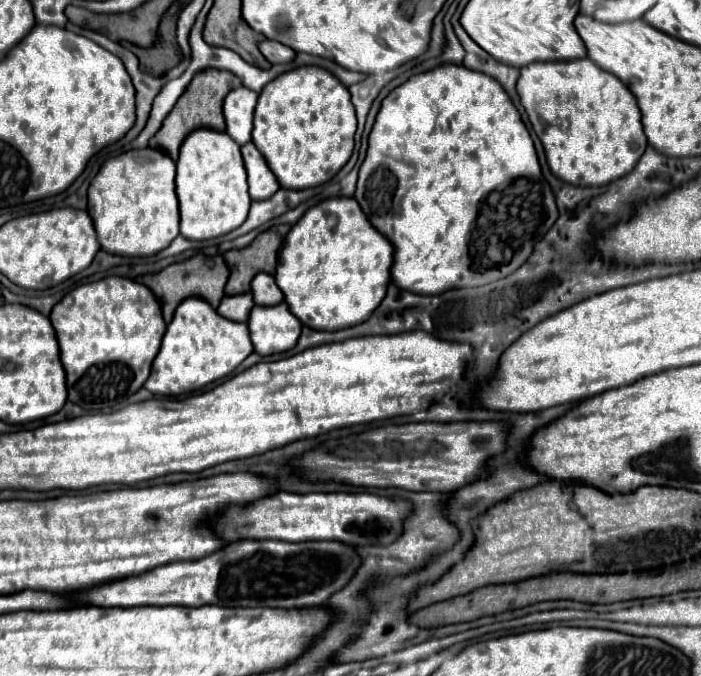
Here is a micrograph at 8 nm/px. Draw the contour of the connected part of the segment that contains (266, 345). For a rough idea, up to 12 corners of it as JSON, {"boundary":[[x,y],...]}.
{"boundary":[[285,302],[253,308],[249,330],[261,356],[291,350],[301,322]]}

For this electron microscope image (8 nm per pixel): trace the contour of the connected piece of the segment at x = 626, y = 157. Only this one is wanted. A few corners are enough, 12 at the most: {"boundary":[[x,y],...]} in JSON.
{"boundary":[[589,58],[521,68],[551,172],[601,186],[647,148],[625,84]]}

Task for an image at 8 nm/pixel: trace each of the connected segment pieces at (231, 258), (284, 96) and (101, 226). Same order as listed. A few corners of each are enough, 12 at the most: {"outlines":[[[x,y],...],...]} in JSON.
{"outlines":[[[277,224],[249,246],[225,252],[225,294],[251,290],[259,272],[273,274],[291,226]],[[299,66],[259,94],[253,144],[283,188],[353,152],[349,90]],[[109,158],[91,180],[99,244],[153,256],[179,236],[175,162]]]}

